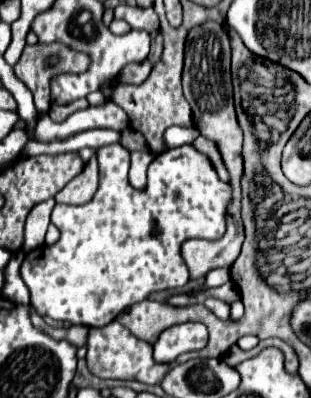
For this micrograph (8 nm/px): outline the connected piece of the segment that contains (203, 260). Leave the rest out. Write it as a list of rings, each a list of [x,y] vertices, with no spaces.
[[[188,239],[182,247],[182,257],[190,269],[190,279],[200,279],[216,267],[228,269],[238,253],[240,247],[226,247],[226,241],[208,239]]]

